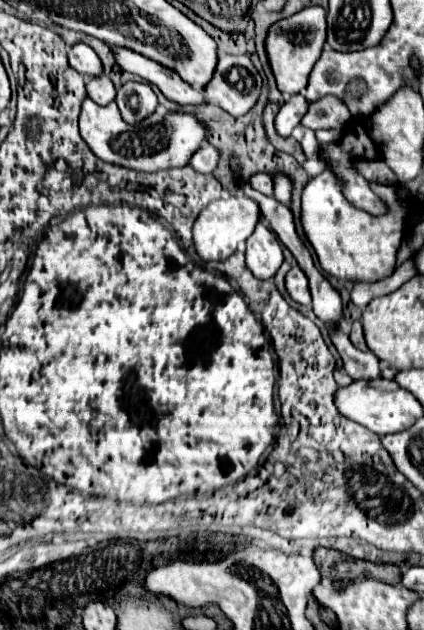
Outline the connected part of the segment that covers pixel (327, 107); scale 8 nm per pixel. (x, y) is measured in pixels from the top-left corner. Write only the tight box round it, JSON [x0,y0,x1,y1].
[302,96,350,130]

